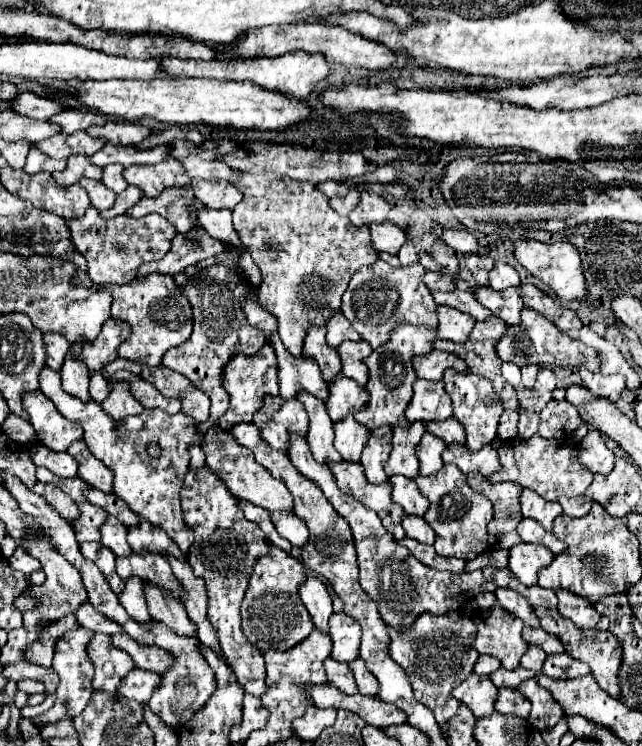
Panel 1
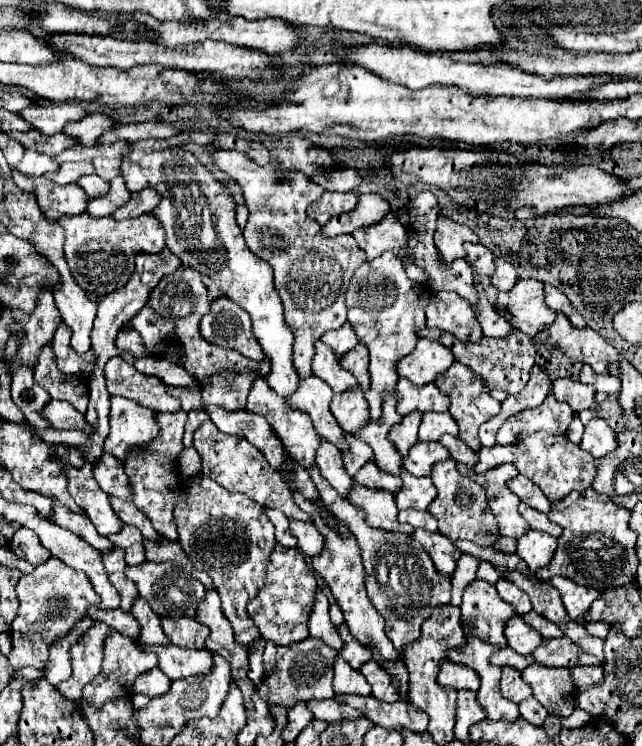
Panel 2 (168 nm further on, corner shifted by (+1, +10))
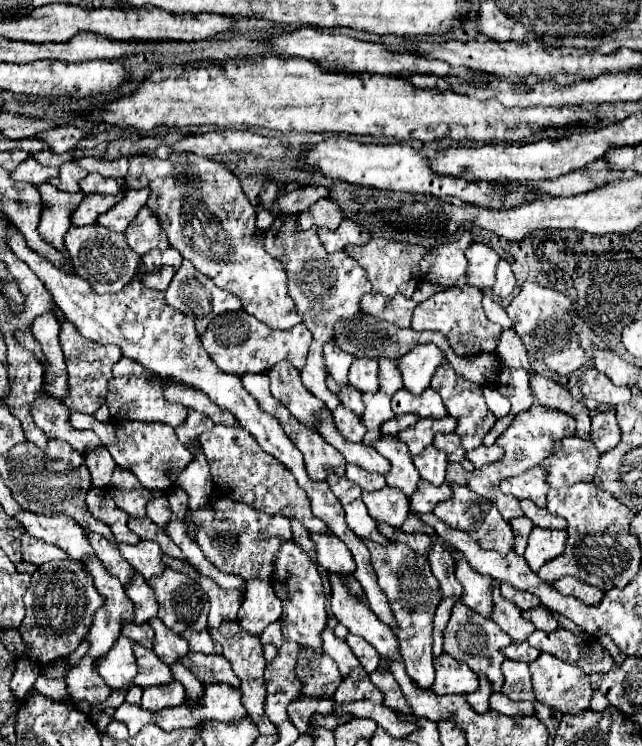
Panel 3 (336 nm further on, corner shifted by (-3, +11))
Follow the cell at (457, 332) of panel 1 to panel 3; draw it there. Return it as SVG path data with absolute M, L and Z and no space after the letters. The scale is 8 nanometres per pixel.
M470 284L448 288L444 292L430 296L426 302L420 302L414 312L412 328L444 332L448 336L454 352L460 356L472 356L482 350L494 350L498 344L498 338L500 338L500 330L502 330L498 324L492 324L484 316L482 290L474 288Z

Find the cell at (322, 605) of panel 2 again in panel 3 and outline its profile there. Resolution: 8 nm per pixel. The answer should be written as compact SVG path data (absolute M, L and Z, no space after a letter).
M328 626L322 630L322 642L324 642L324 652L334 658L334 662L338 664L342 676L348 676L350 668L354 668L354 666L360 664L360 662L356 660L356 656L352 654L352 650L348 648L346 640L340 640L340 638L334 634L334 630L330 630Z

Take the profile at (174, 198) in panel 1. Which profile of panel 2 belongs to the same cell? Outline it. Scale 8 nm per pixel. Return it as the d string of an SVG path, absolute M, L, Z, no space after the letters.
M154 189L132 193L130 201L112 213L112 219L120 221L120 219L130 219L130 217L140 217L148 213L150 209L154 209L158 203L160 203L160 195Z

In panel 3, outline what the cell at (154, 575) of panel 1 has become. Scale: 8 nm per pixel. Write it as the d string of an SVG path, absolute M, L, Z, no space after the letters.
M164 568L164 572L160 576L152 576L148 580L148 586L154 590L156 600L160 604L158 618L172 632L184 632L184 630L200 632L200 630L206 630L206 624L208 624L206 622L206 618L208 618L208 596L188 574L184 574L180 570Z

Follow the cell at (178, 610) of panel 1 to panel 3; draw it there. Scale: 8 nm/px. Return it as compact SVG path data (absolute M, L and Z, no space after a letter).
M208 630L182 632L180 636L190 644L190 652L202 652L202 654L216 654L216 652L220 652L220 646L210 638Z

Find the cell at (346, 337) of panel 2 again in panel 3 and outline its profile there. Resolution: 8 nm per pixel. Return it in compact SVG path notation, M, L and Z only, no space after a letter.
M330 340L328 344L324 344L324 362L326 362L326 370L332 374L332 378L338 384L348 382L348 368L354 362L354 354L340 350L334 340Z

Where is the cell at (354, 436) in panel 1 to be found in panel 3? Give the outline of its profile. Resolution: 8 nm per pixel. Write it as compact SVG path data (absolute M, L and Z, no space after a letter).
M346 464L346 476L356 482L362 490L376 490L376 488L382 488L386 486L386 480L384 476L376 474L376 472L368 472L356 464Z

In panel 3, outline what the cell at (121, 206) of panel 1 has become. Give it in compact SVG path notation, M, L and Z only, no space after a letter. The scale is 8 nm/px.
M124 188L114 194L114 196L102 196L102 194L86 194L82 204L76 208L76 212L72 214L72 224L76 226L86 226L86 224L94 224L98 220L100 214L108 212L112 206L116 206L122 198L124 198Z

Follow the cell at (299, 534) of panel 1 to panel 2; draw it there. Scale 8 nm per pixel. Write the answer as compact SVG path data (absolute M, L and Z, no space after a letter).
M290 519L290 531L298 539L298 549L304 555L314 557L316 553L320 553L324 549L324 537L322 537L322 533L310 521Z

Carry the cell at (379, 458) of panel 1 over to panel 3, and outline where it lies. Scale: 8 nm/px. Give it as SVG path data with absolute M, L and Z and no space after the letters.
M384 486L376 492L362 492L362 498L374 520L386 522L394 528L400 528L410 512L408 496L400 488Z

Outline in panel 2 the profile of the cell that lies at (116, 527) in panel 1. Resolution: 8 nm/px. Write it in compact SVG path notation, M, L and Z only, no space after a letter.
M124 525L120 533L114 533L108 539L112 541L112 545L124 549L128 565L140 565L140 563L146 561L146 557L144 557L144 537L136 527Z

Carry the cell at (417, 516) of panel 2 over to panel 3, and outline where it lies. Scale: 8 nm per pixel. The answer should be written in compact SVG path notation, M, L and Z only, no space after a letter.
M408 514L408 518L406 518L406 522L402 524L402 530L404 532L424 532L424 534L434 534L432 532L432 528L428 526L428 524L424 524L416 514Z

